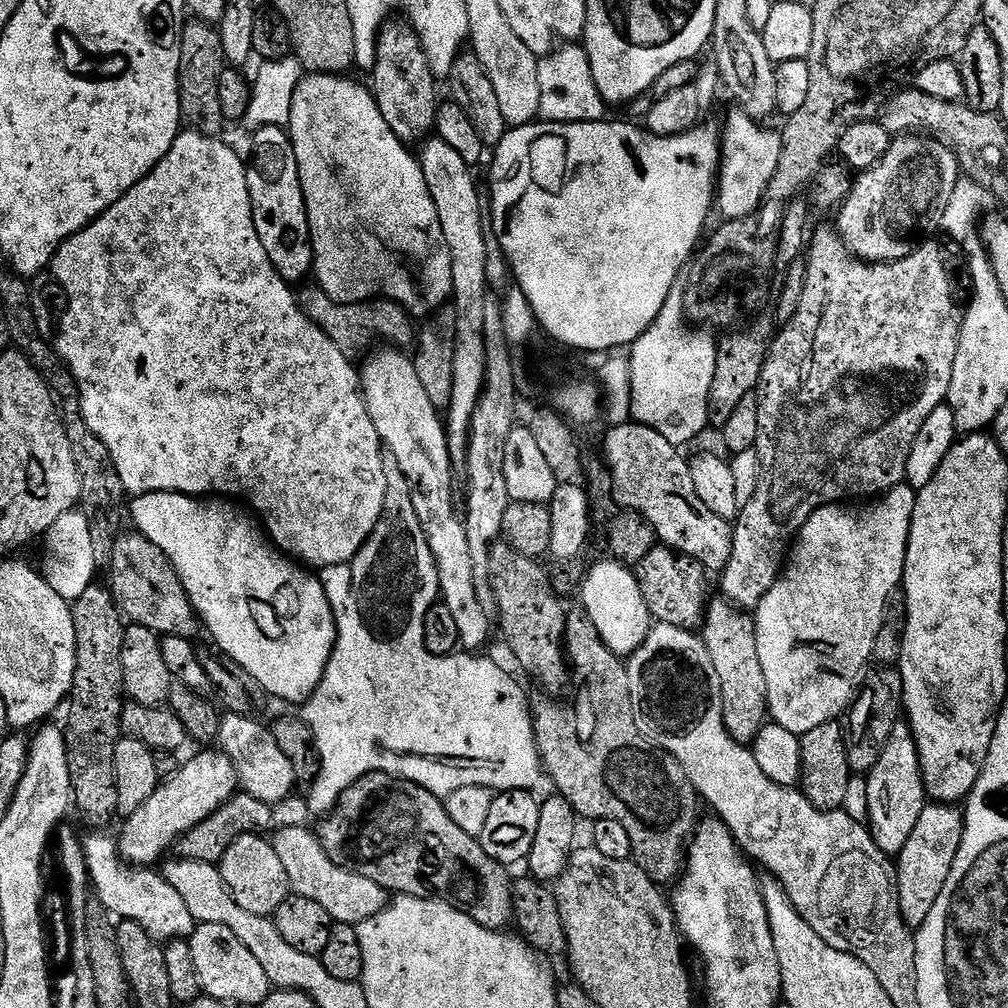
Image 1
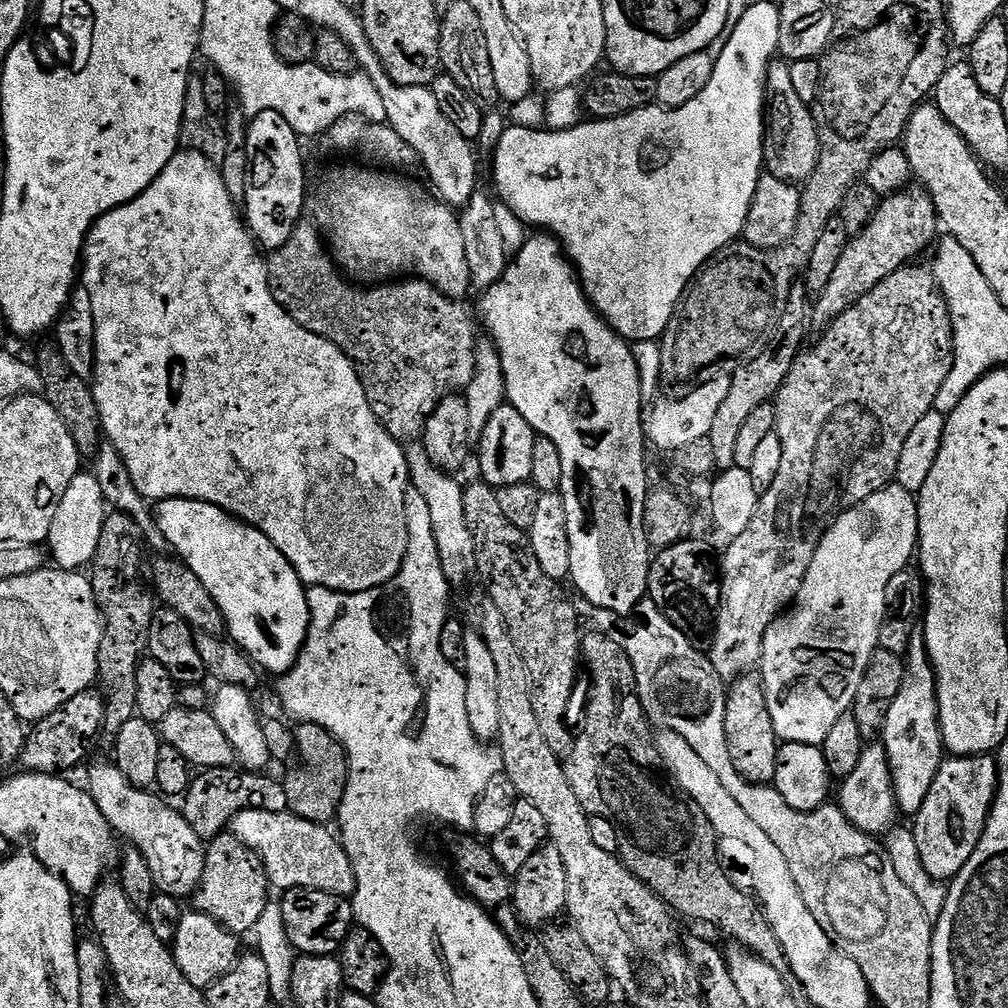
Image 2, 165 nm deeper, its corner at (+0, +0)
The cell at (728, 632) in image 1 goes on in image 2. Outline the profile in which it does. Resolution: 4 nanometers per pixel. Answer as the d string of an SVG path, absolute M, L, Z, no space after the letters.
M745 674L731 681L724 723L726 742L730 750L730 762L734 762L742 778L757 785L771 785L776 779L778 737L770 718L763 683L754 677L755 675Z

